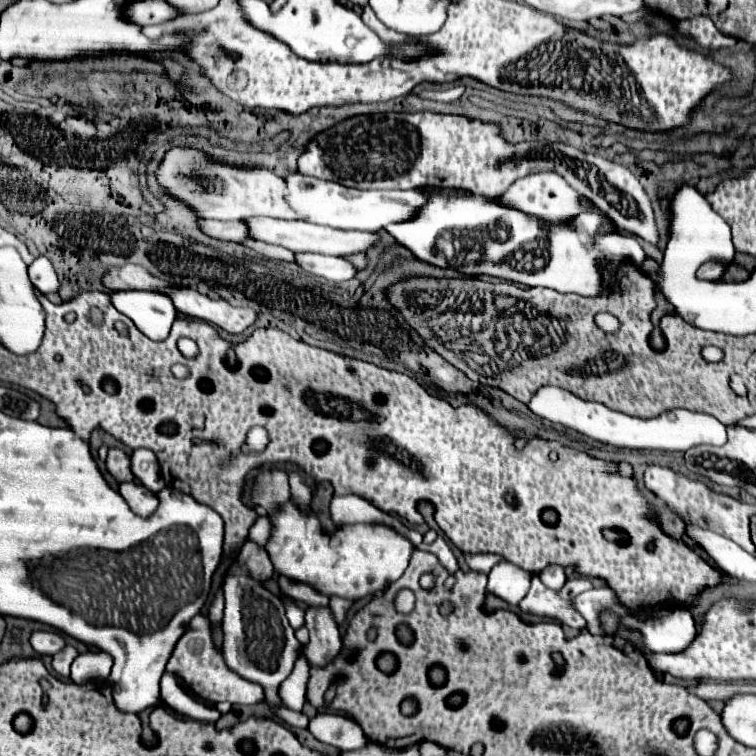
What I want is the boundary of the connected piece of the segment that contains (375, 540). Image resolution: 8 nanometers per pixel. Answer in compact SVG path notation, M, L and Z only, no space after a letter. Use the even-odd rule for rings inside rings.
M287 502L273 518L273 534L267 544L267 552L275 566L275 572L293 580L307 582L323 594L343 596L357 600L361 596L385 590L399 580L409 566L413 544L387 526L345 526L333 534L325 534L319 528L315 514L301 514L291 502Z

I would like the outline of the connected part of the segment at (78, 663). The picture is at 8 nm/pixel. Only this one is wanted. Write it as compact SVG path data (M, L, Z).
M83 652L73 661L70 678L75 684L99 682L105 680L111 672L113 658L105 652Z

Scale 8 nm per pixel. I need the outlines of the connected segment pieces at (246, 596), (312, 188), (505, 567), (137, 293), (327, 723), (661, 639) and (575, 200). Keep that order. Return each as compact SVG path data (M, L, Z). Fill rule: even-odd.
M229 568L225 582L225 616L223 616L223 654L227 666L257 682L265 690L265 698L273 708L281 708L279 684L291 674L293 664L303 652L301 642L295 638L295 630L285 618L285 606L279 596L271 594L261 582L253 580L243 568Z
M289 172L285 176L285 190L285 200L301 216L301 220L339 230L377 232L389 222L403 222L413 218L425 202L423 190L357 190L301 172Z
M501 560L489 572L487 590L507 600L509 604L519 604L519 600L529 590L529 580L531 580L529 572L523 572L519 566L507 560Z
M127 290L111 294L111 302L119 312L129 316L135 326L151 340L165 340L177 310L167 294L155 290Z
M321 712L309 722L309 732L325 744L331 744L340 751L361 750L369 744L369 738L357 722L341 714Z
M661 608L643 612L643 618L627 618L629 628L639 628L645 636L645 646L653 653L677 653L693 641L697 628L687 608Z
M539 172L539 174L529 174L521 180L517 180L505 194L501 194L501 202L505 206L519 208L527 214L545 218L549 222L569 222L581 212L581 202L579 194L555 172Z

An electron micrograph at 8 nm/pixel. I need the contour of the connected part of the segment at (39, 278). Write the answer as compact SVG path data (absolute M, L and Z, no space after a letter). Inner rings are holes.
M45 256L37 257L28 267L28 276L31 283L46 296L58 292L60 282L50 260Z

